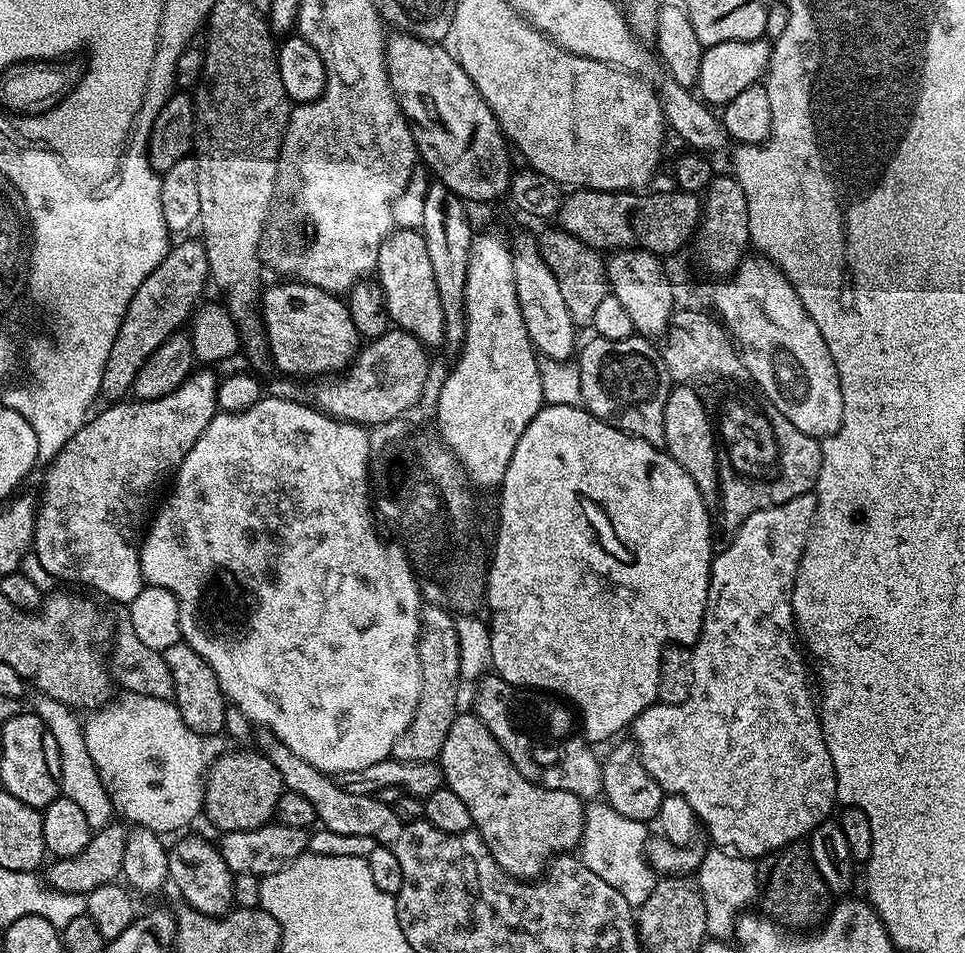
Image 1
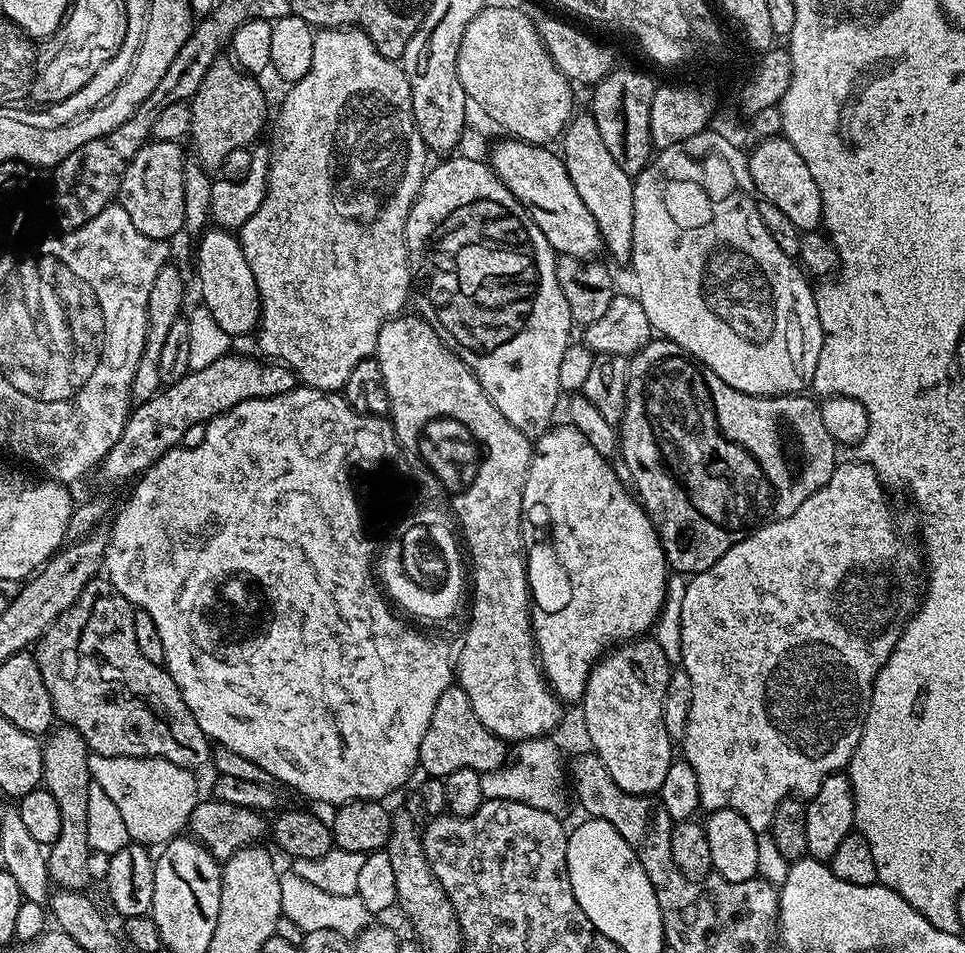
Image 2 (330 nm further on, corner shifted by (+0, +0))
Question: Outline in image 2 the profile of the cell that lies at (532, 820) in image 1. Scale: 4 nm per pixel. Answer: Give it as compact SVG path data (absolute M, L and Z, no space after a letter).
M458 686L447 688L442 698L438 698L434 718L430 718L430 726L426 726L426 735L422 737L419 767L425 768L424 772L429 777L443 778L463 768L483 774L504 766L509 756L509 745L478 722L478 714L474 714L474 706L470 706L466 690Z

